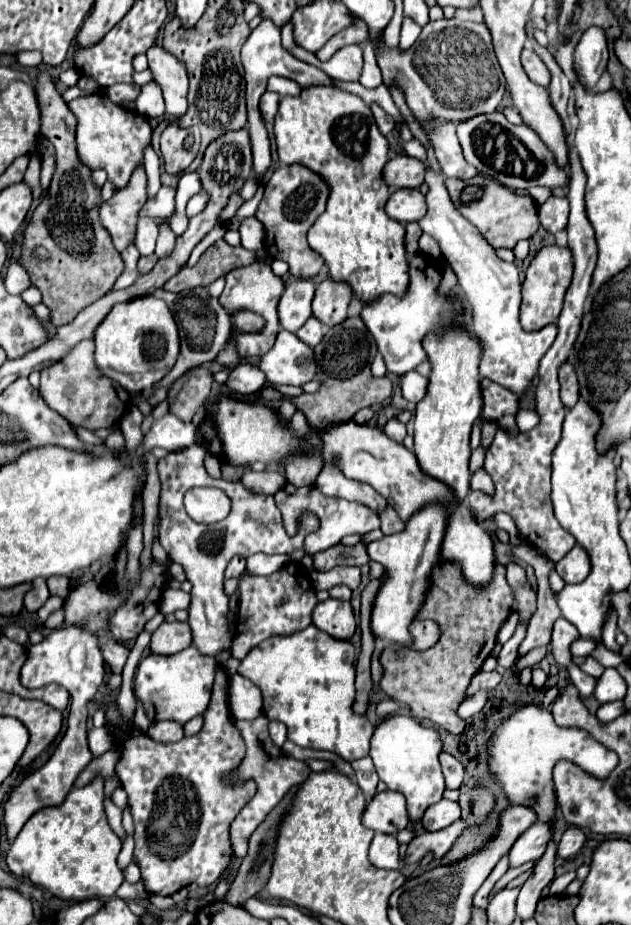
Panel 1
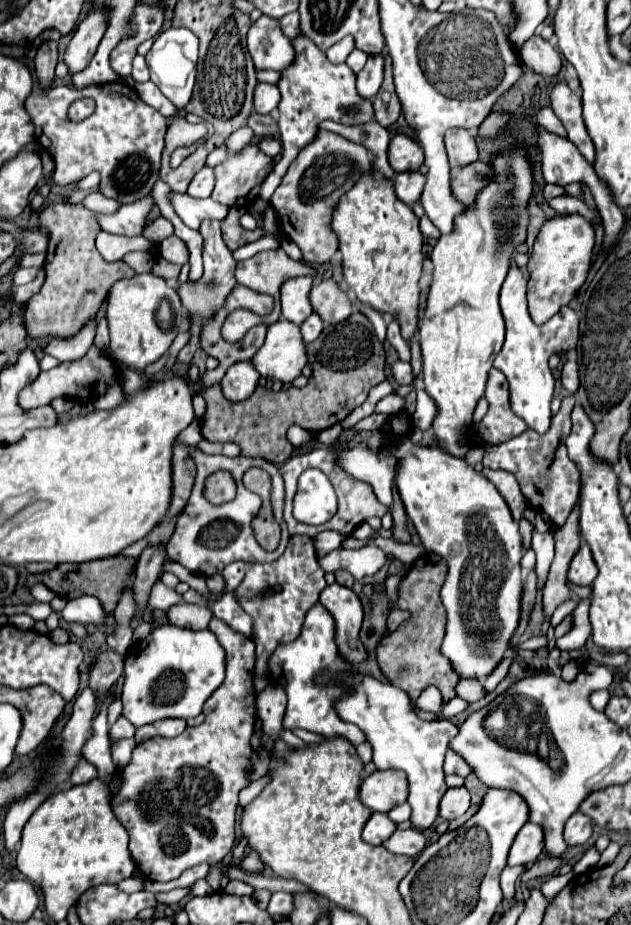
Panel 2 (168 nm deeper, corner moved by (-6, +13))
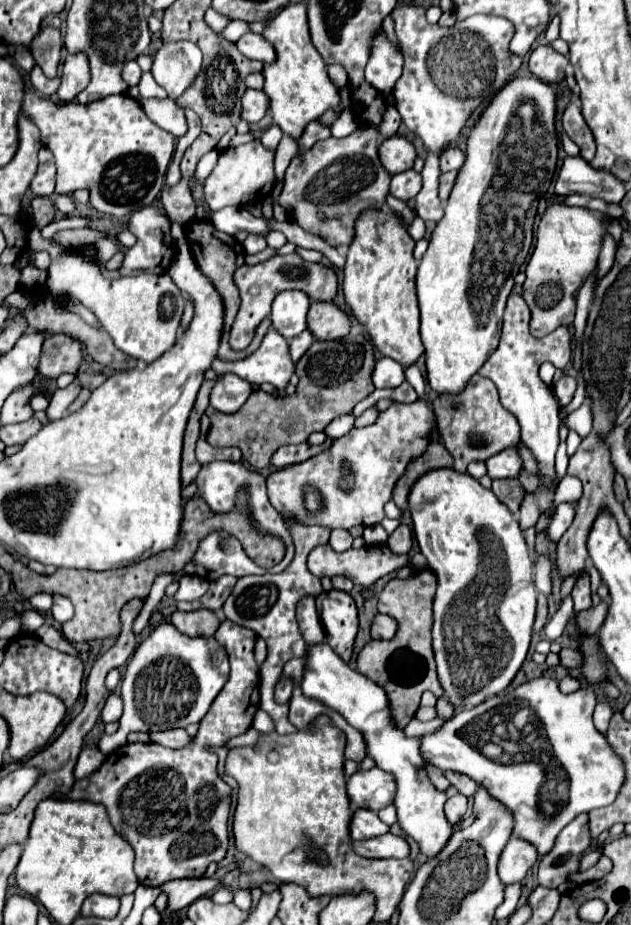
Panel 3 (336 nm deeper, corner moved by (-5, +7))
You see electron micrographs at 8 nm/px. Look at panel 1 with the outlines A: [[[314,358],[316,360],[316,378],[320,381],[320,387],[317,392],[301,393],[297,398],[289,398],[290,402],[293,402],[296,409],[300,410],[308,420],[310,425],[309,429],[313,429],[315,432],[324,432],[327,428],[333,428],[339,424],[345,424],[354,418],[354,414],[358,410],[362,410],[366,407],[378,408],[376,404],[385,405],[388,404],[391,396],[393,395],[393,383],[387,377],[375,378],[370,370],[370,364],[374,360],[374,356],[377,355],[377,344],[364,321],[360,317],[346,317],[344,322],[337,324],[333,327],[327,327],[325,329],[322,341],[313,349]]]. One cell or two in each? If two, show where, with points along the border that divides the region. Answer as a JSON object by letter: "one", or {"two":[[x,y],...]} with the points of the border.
{"A":"one"}

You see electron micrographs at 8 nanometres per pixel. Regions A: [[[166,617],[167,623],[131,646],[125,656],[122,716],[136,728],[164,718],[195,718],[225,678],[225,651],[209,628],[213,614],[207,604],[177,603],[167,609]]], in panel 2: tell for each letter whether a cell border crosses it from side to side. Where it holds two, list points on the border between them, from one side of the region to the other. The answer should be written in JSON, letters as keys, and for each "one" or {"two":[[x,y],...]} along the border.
{"A":{"two":[[167,623],[170,622],[182,628],[196,630],[208,628]]}}

